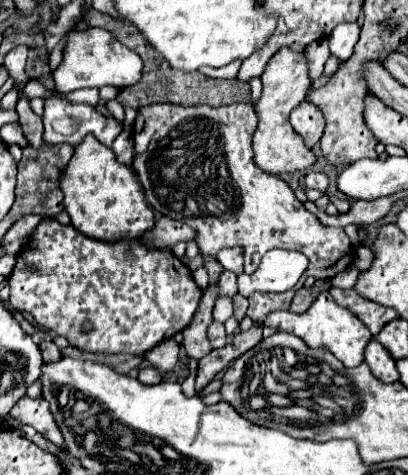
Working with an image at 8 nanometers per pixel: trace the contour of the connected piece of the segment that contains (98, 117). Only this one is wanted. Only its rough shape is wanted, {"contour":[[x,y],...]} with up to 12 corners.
{"contour":[[62,96],[44,100],[44,142],[112,146],[122,124]]}

